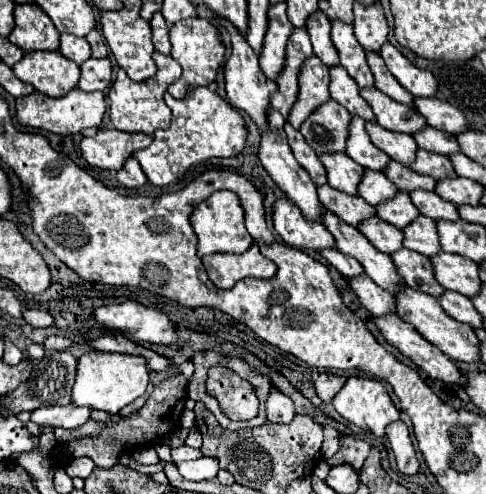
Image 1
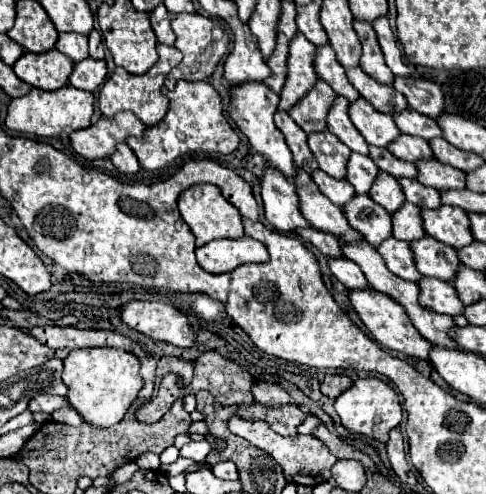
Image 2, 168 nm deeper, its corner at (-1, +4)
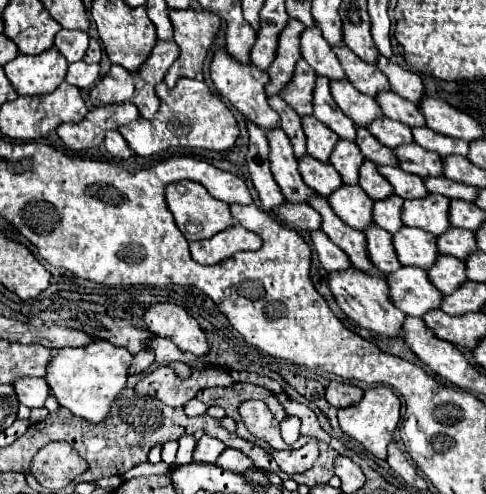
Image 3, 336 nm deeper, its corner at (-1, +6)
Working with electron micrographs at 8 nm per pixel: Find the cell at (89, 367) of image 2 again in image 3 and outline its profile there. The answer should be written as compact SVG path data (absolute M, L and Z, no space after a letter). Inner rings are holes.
M98 339L86 347L56 351L50 361L46 381L50 385L52 395L56 395L62 407L70 409L74 415L90 423L102 423L110 415L112 403L118 393L126 387L128 369L132 361L134 357L124 347L116 347L108 341Z

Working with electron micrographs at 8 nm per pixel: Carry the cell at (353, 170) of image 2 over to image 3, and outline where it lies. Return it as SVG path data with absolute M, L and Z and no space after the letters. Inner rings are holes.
M338 141L336 149L330 155L330 163L332 167L336 167L336 171L342 175L342 181L346 185L358 185L358 169L362 167L362 153L358 149L356 143L352 141Z

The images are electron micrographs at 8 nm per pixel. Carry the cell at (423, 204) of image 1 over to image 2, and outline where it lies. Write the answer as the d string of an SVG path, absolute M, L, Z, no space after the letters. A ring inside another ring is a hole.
M398 179L406 201L418 205L418 207L440 207L440 193L432 187L424 187L416 179Z

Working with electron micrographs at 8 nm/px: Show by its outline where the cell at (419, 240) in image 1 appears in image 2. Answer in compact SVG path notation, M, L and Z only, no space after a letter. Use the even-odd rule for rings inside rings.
M404 203L398 211L392 213L392 235L400 241L414 241L422 235L426 235L422 231L422 223L418 217L418 207L412 203Z

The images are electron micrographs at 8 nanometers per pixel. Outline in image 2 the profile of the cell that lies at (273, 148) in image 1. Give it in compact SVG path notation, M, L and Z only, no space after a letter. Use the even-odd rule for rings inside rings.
M242 83L236 87L230 87L230 107L228 113L234 119L236 127L250 139L252 147L268 161L274 163L274 167L278 167L278 171L282 171L288 179L294 177L294 161L290 155L290 149L286 145L284 135L280 133L280 129L274 125L274 113L278 109L278 95L274 91L270 91L270 87L266 87L264 83Z

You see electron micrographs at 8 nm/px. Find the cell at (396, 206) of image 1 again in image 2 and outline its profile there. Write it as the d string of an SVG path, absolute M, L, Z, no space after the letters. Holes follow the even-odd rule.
M378 171L378 177L370 187L368 195L376 203L380 203L388 213L394 213L404 203L404 195L402 189L398 187L398 181L392 175L386 175L384 171Z

